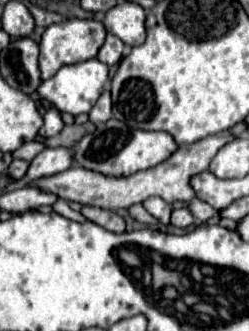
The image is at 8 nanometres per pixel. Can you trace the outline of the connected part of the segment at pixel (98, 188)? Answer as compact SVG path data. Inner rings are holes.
M207 136L207 138L199 140L199 142L183 144L169 160L165 160L165 162L161 162L161 164L157 164L153 168L135 172L131 176L123 176L123 178L107 178L105 174L95 174L95 170L83 170L83 166L73 166L73 168L69 168L65 172L59 172L59 174L35 180L31 184L41 188L41 190L45 190L45 192L57 194L59 198L63 198L67 202L73 200L73 202L79 202L79 204L89 204L89 206L107 208L107 210L129 208L133 204L139 204L139 202L147 200L149 196L159 196L159 198L163 198L169 204L181 200L181 202L189 202L193 216L199 218L201 222L205 222L205 220L217 216L217 210L195 198L195 192L189 186L189 178L199 174L199 172L205 172L209 168L211 158L229 140L233 140L233 136L225 136L225 138L221 138L221 136Z

